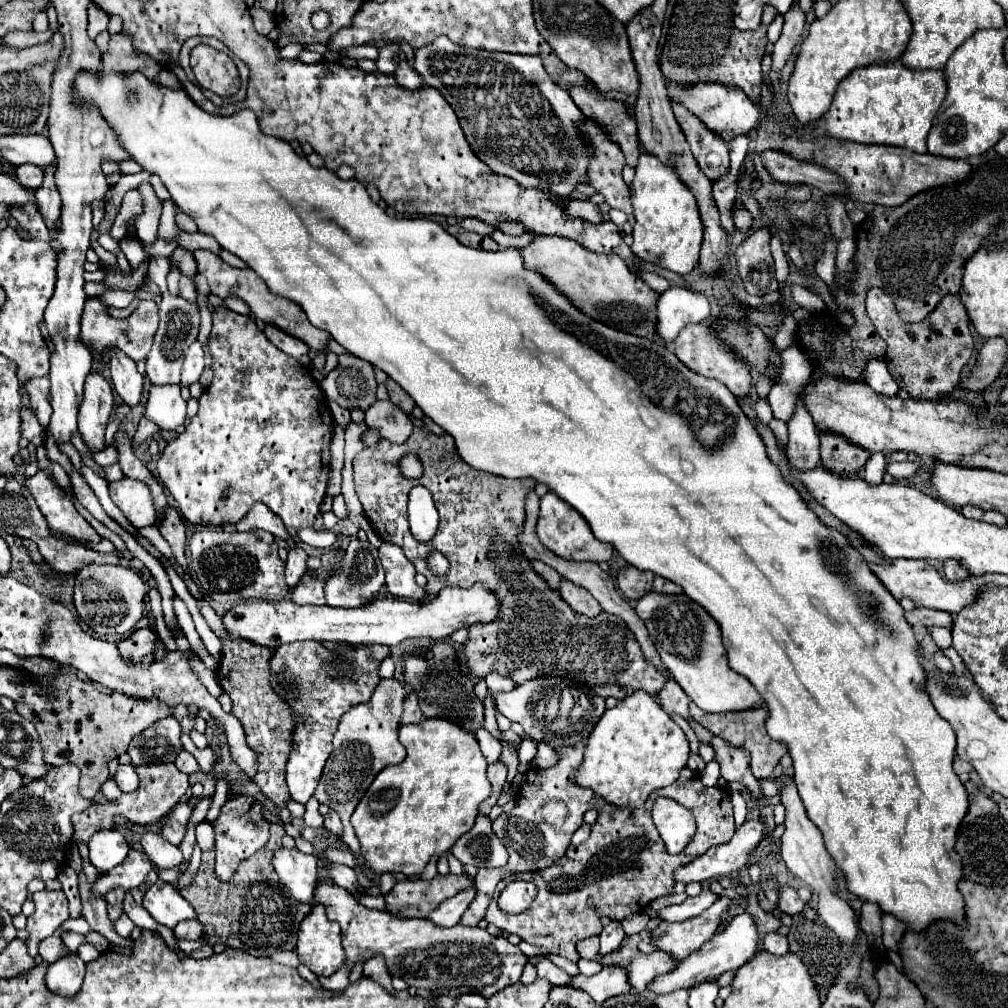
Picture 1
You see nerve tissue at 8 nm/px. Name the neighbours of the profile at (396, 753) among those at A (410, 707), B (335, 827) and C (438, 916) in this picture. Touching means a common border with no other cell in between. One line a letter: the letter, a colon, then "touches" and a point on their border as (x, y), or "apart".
A: touches (402, 709)
B: touches (339, 819)
C: apart

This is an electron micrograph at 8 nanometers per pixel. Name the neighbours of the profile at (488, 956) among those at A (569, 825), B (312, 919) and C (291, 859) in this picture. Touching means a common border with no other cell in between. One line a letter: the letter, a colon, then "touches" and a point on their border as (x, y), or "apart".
A: touches (468, 925)
B: touches (339, 927)
C: touches (313, 890)

